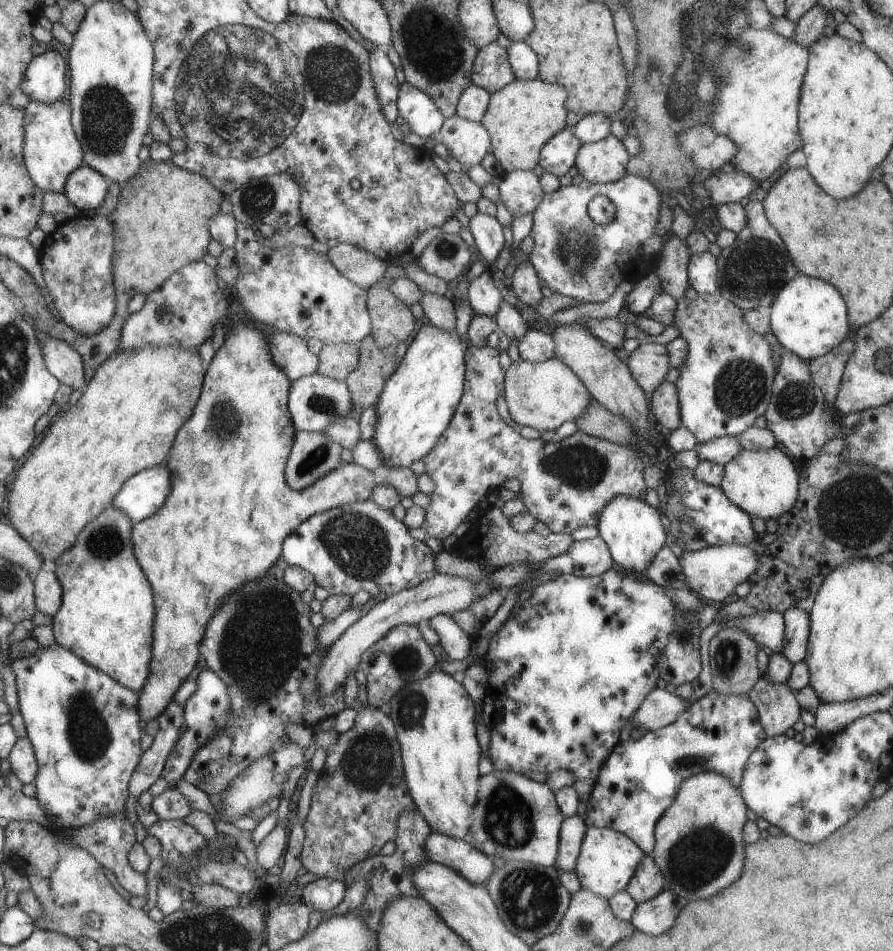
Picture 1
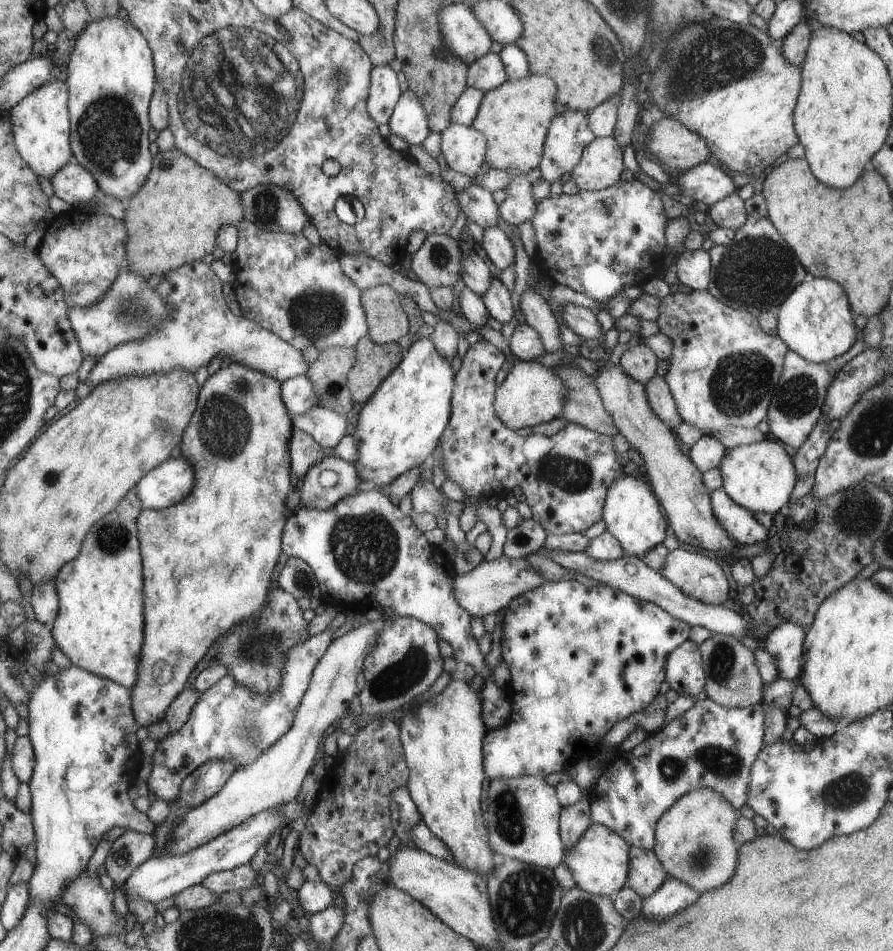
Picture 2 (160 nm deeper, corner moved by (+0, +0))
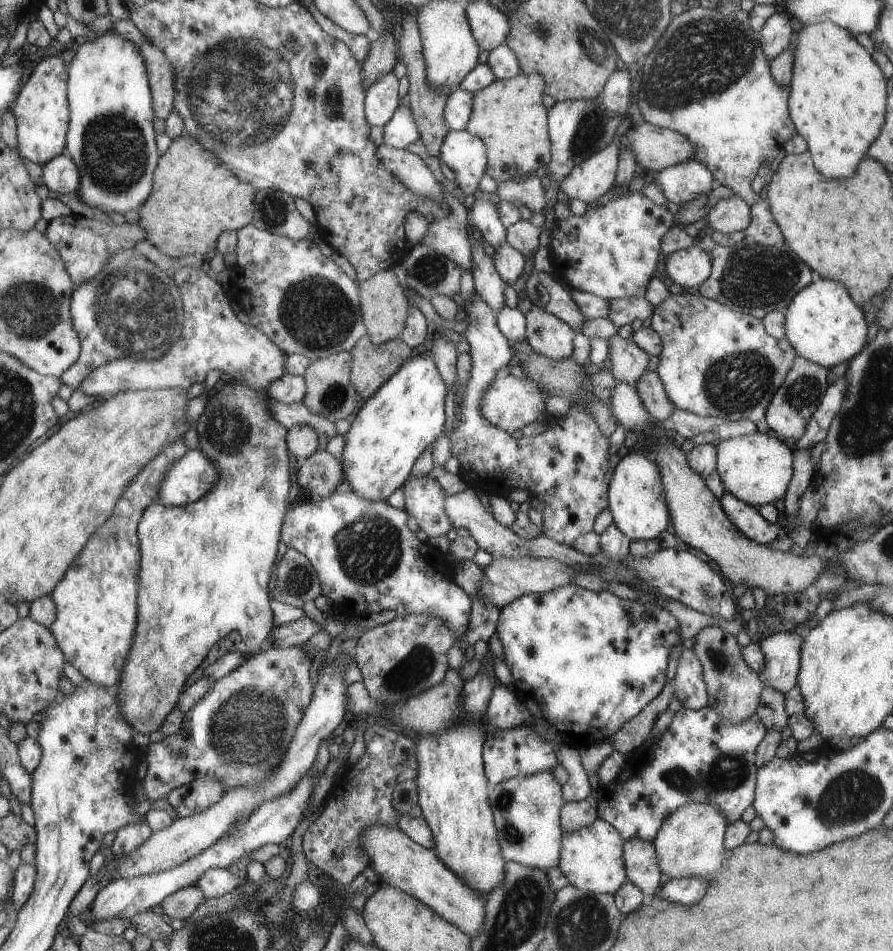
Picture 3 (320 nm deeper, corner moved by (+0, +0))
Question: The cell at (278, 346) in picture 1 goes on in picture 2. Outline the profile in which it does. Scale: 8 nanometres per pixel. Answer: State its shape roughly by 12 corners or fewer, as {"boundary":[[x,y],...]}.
{"boundary":[[200,260],[156,289],[172,316],[89,372],[193,374],[217,355],[280,383],[303,375],[301,351],[225,306]]}

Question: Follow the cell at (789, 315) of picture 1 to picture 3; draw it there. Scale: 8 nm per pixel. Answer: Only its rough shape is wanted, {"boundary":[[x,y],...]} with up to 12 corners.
{"boundary":[[835,280],[783,310],[796,355],[831,369],[863,348],[863,312]]}

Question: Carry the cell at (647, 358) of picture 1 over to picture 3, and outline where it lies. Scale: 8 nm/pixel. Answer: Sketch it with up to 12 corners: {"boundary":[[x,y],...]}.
{"boundary":[[607,339],[614,380],[634,385],[649,356],[631,339]]}

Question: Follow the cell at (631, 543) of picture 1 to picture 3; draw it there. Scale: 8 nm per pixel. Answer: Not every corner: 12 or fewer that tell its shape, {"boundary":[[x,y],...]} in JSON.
{"boundary":[[629,450],[605,507],[630,542],[670,524],[660,470]]}

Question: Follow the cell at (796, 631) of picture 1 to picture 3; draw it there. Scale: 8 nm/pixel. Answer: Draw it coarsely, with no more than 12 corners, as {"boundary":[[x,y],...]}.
{"boundary":[[793,631],[760,643],[765,686],[783,695],[796,686],[802,640]]}

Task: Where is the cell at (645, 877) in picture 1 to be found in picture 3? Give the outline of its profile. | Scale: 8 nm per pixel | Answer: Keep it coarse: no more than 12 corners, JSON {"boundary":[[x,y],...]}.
{"boundary":[[624,842],[628,881],[645,899],[663,884],[652,842]]}

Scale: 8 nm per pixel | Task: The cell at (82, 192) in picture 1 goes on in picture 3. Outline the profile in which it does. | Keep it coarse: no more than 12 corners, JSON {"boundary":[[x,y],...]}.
{"boundary":[[65,152],[42,167],[57,195],[81,190],[79,166]]}

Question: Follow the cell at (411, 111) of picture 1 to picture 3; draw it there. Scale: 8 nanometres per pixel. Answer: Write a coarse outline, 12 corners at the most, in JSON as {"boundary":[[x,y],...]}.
{"boundary":[[399,103],[384,125],[384,144],[405,149],[419,140],[409,106]]}

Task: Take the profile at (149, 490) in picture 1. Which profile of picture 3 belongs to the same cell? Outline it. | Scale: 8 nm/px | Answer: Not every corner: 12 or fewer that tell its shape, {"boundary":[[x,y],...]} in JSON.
{"boundary":[[187,450],[167,472],[158,502],[189,505],[209,494],[215,466]]}

